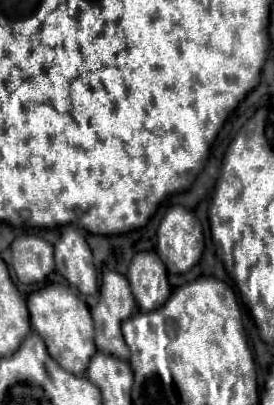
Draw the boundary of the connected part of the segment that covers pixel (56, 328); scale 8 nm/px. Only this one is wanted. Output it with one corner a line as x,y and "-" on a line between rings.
53,283
41,291
27,297
27,307
31,313
31,327
41,335
51,357
69,373
85,375
87,365
95,353
95,329
89,307
79,299
67,285

